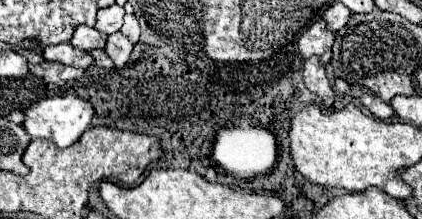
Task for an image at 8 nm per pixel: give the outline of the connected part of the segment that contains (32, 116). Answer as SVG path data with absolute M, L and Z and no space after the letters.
M64 95L64 97L52 97L52 99L42 99L34 105L30 105L24 111L24 121L22 127L26 129L26 133L32 139L48 139L52 141L58 149L66 149L72 143L76 143L80 139L80 135L88 129L90 121L94 117L94 107L74 95Z

